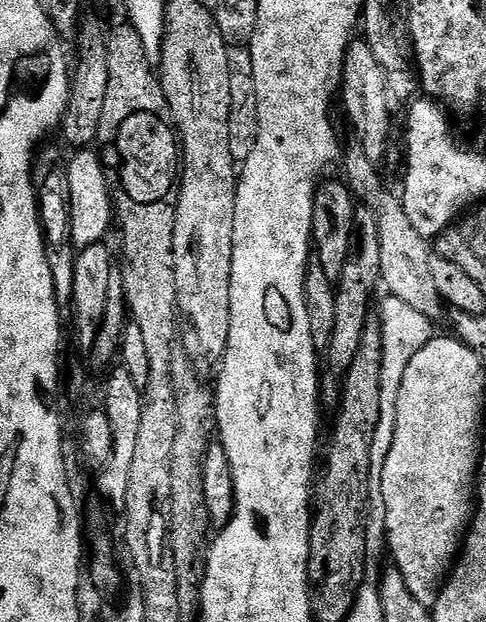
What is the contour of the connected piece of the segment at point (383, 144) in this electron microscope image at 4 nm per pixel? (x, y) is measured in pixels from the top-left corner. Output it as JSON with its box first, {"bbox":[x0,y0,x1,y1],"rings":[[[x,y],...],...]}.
{"bbox":[340,37,392,164],"rings":[[[356,37],[349,42],[348,51],[344,54],[344,72],[340,78],[340,91],[344,95],[344,111],[356,130],[355,138],[366,149],[366,157],[374,164],[383,164],[384,154],[388,151],[388,138],[392,135],[392,111],[388,108],[388,77],[382,65],[378,65],[378,57],[374,57],[374,49],[370,49],[368,40]]]}

